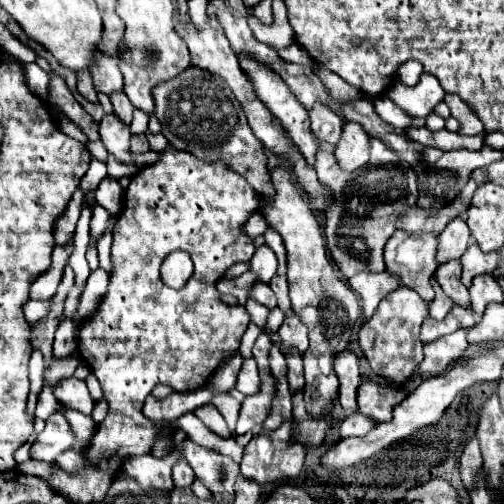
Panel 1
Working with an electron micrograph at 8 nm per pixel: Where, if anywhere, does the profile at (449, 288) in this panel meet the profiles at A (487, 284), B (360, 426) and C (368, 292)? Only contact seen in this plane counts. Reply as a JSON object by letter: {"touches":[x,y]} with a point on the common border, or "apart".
{"A":{"touches":[469,298]},"B":"apart","C":"apart"}

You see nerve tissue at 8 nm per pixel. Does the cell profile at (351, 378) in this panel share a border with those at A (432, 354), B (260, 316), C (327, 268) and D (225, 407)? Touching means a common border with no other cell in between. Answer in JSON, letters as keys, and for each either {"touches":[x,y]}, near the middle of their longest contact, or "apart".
{"A":"apart","B":"apart","C":{"touches":[336,372]},"D":"apart"}

